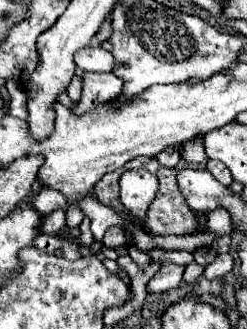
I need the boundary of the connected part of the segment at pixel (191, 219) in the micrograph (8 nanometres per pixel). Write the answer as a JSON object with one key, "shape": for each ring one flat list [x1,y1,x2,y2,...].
{"shape":[[138,157,126,163,128,169,146,169,152,175,158,177,160,189,156,193,156,199,150,203,144,225,152,229,154,235,186,235,194,231,196,217,194,211,186,205,182,193,178,191,176,183,176,171,162,167,156,157]]}

